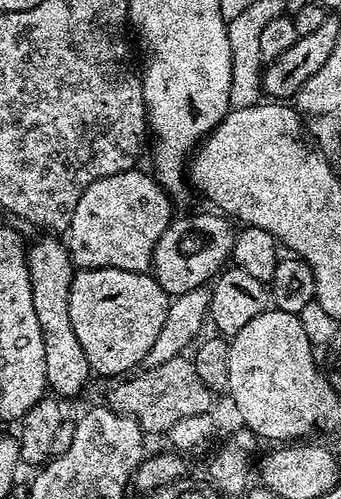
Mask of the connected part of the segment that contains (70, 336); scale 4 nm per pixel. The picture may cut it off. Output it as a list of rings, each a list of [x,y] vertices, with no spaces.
[[[44,234],[36,245],[27,249],[30,270],[30,290],[34,294],[34,314],[42,326],[42,347],[46,349],[46,378],[49,389],[57,397],[76,396],[88,384],[90,369],[86,353],[74,334],[70,323],[70,282],[74,275],[74,265],[63,239],[52,234]]]

